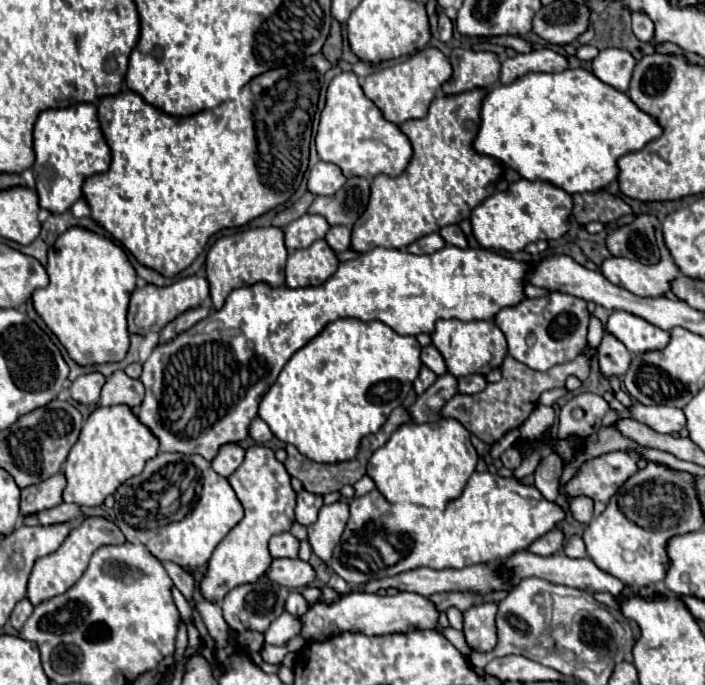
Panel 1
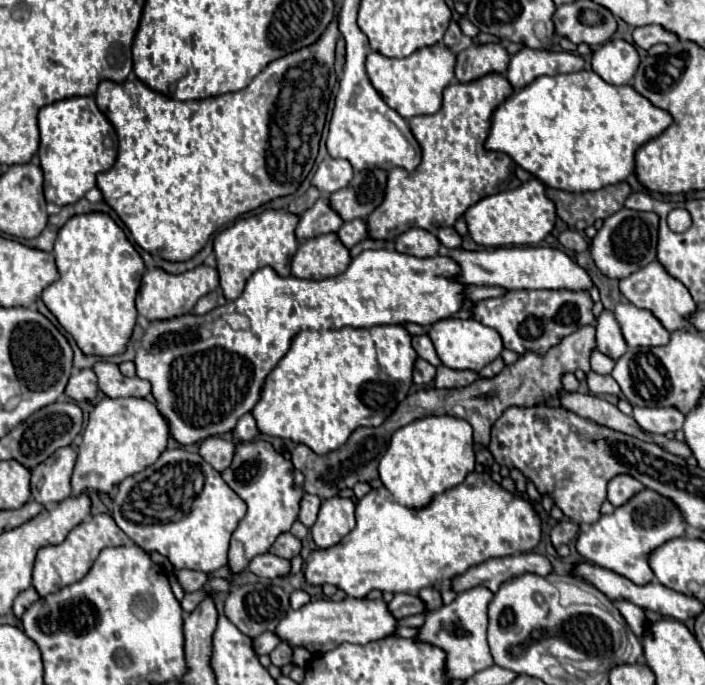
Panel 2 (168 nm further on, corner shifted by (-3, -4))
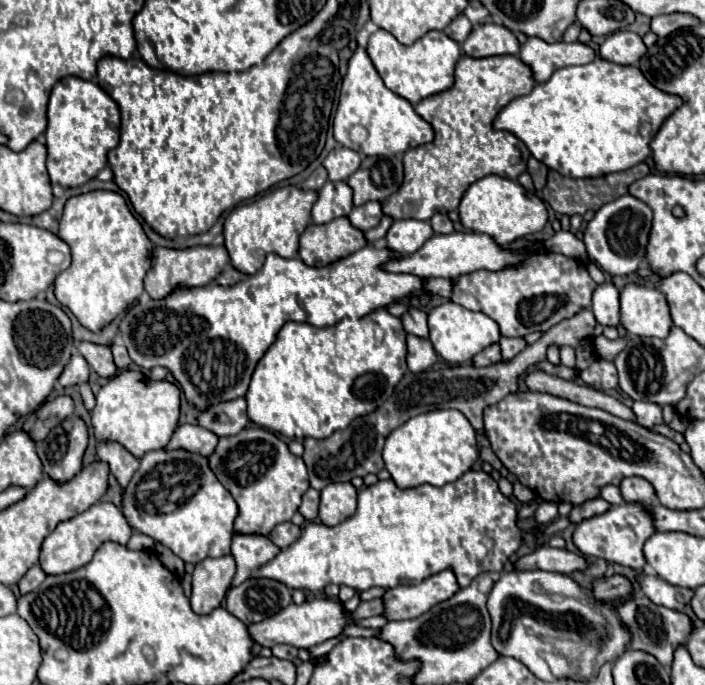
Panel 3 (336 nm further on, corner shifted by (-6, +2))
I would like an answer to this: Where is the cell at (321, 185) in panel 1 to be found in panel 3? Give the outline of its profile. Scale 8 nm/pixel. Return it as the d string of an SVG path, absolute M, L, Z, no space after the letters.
M336 146L326 156L326 160L322 162L322 166L328 170L328 178L332 182L348 180L348 176L352 176L352 172L356 172L356 168L360 168L360 154L352 152L350 148Z

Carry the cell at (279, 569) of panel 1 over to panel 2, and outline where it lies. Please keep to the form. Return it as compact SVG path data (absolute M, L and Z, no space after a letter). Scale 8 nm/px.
M271 552L259 554L257 558L253 558L249 562L249 572L253 572L259 578L271 578L273 580L273 578L285 576L289 572L289 560L279 558Z

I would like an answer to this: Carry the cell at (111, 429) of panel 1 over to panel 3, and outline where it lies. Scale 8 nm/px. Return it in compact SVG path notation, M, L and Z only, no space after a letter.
M120 372L108 380L96 394L96 406L92 410L92 430L98 442L118 442L132 456L142 458L150 450L164 448L176 426L180 414L180 388L170 382L146 382L140 372Z

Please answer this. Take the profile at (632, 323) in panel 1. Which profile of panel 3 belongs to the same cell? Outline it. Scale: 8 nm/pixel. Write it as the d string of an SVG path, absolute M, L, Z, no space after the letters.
M628 284L620 292L620 322L632 336L668 336L672 328L666 298L654 286Z

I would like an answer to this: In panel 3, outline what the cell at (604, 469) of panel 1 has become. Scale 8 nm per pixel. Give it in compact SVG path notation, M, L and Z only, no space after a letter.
M638 476L624 478L620 482L620 492L622 492L622 498L626 502L642 502L642 504L654 504L656 502L656 494L654 494L652 484L648 484L648 480L638 478Z

